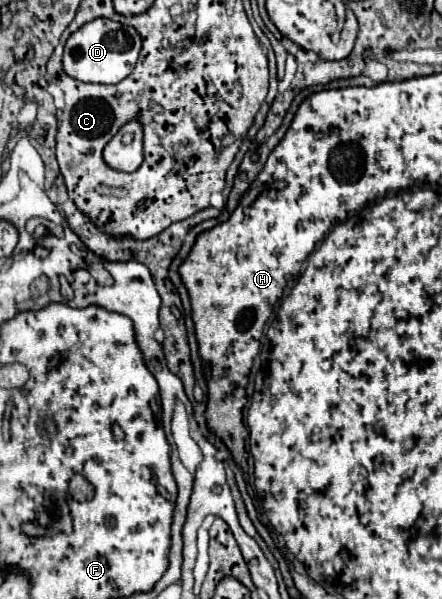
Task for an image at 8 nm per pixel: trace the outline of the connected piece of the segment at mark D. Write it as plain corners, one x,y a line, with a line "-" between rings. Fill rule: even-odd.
95,18
69,36
63,52
63,68
71,78
81,82
117,84
133,72
139,50
141,36
133,26
125,26
109,18

